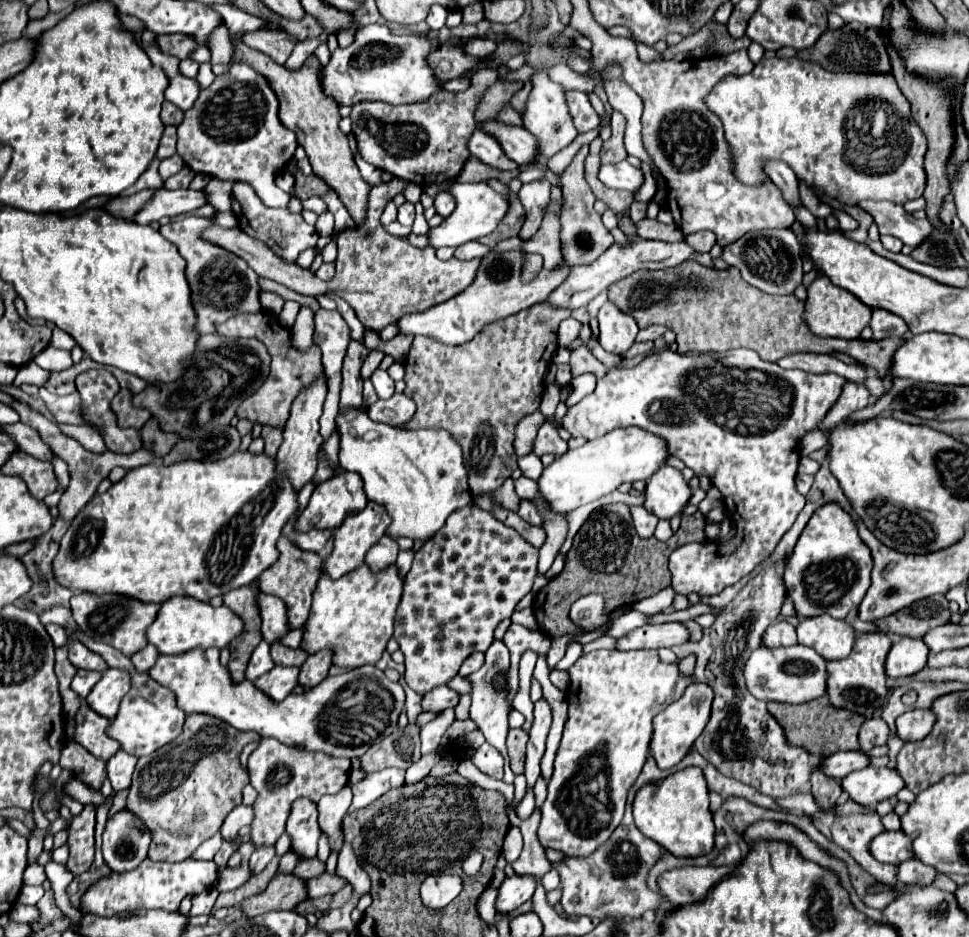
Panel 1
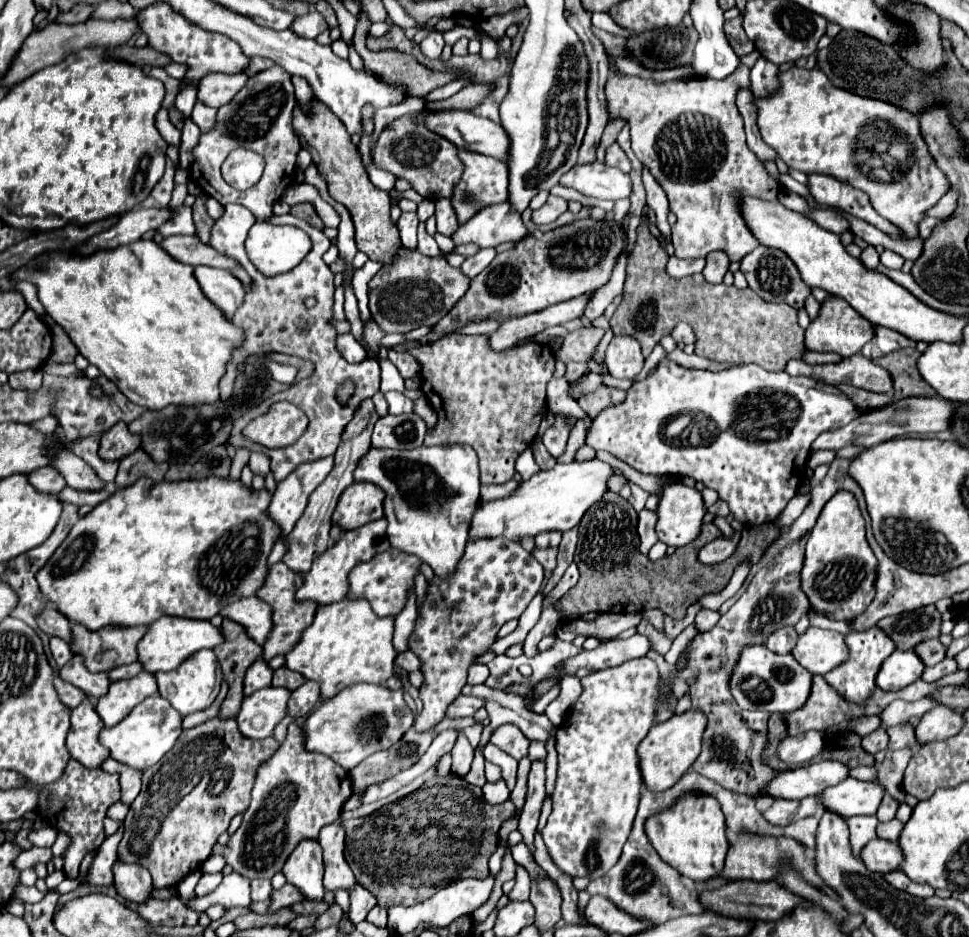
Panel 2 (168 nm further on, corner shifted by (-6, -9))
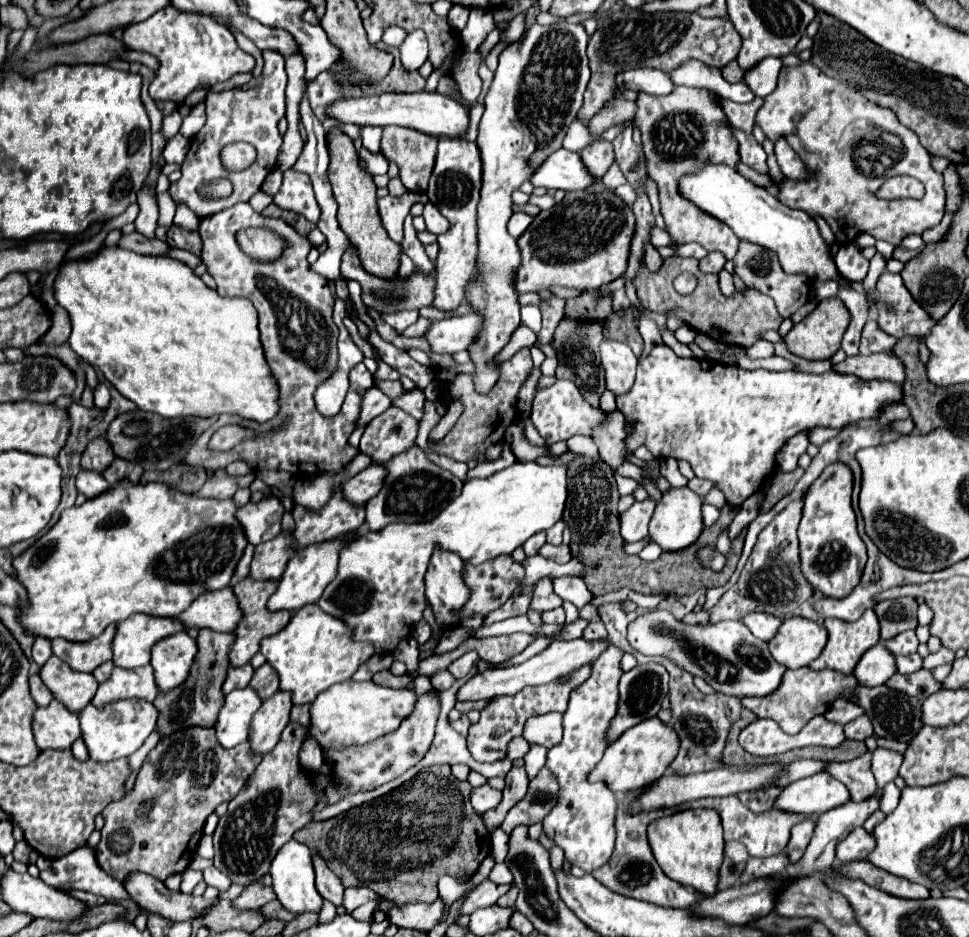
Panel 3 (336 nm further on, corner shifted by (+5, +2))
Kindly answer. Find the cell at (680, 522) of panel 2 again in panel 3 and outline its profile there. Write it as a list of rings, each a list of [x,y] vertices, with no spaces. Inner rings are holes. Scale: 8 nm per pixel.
[[[688,486],[682,488],[670,488],[662,492],[662,498],[656,504],[654,516],[650,520],[650,538],[662,548],[662,550],[682,550],[690,546],[702,532],[702,498],[692,492]]]

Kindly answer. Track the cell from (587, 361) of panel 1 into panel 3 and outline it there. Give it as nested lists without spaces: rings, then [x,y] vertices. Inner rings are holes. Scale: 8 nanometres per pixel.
[[[614,410],[614,412],[604,412],[606,420],[604,424],[596,426],[592,432],[592,440],[598,446],[604,462],[616,470],[624,462],[626,450],[624,450],[624,416]]]

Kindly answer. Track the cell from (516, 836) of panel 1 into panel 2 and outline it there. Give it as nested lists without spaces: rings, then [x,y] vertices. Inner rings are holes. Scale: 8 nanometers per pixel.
[[[517,865],[517,877],[515,877],[515,887],[507,895],[509,901],[525,901],[529,899],[529,875],[527,871],[521,871],[521,865]]]

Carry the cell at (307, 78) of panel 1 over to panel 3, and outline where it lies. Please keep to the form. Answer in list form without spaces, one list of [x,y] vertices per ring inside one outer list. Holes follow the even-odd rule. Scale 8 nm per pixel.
[[[330,128],[326,134],[326,146],[330,152],[330,168],[328,178],[332,184],[334,200],[338,202],[338,224],[344,230],[344,234],[350,238],[350,242],[358,248],[358,258],[366,272],[382,278],[390,278],[398,272],[400,266],[400,246],[386,236],[386,230],[382,228],[382,222],[378,220],[378,198],[376,198],[376,184],[372,176],[360,168],[358,164],[358,152],[352,144],[352,140],[340,130]]]

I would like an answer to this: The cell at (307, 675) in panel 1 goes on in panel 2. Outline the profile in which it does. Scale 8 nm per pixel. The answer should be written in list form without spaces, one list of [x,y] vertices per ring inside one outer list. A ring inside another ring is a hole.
[[[303,683],[297,691],[291,693],[289,703],[287,703],[287,715],[297,719],[297,717],[305,717],[313,711],[313,707],[319,701],[319,687],[317,683]]]

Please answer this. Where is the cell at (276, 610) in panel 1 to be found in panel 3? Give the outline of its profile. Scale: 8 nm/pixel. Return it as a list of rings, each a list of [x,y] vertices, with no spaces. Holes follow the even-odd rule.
[[[222,588],[218,592],[204,592],[190,604],[182,616],[176,616],[186,628],[212,628],[218,632],[234,632],[238,620],[242,620],[242,608],[238,608],[238,598],[232,588]]]

